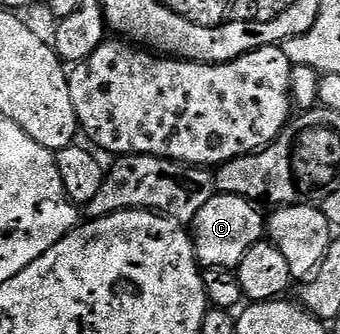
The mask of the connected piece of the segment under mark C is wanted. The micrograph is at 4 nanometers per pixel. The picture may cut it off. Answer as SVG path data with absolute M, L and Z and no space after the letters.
M214 194L211 202L207 202L207 206L203 206L203 210L199 210L199 214L193 219L191 225L193 249L197 255L197 263L201 265L202 269L232 268L236 270L239 262L243 262L243 254L247 254L247 250L251 250L251 246L260 242L266 235L267 220L263 212L261 216L260 210L262 211L254 201L244 200L242 196Z

